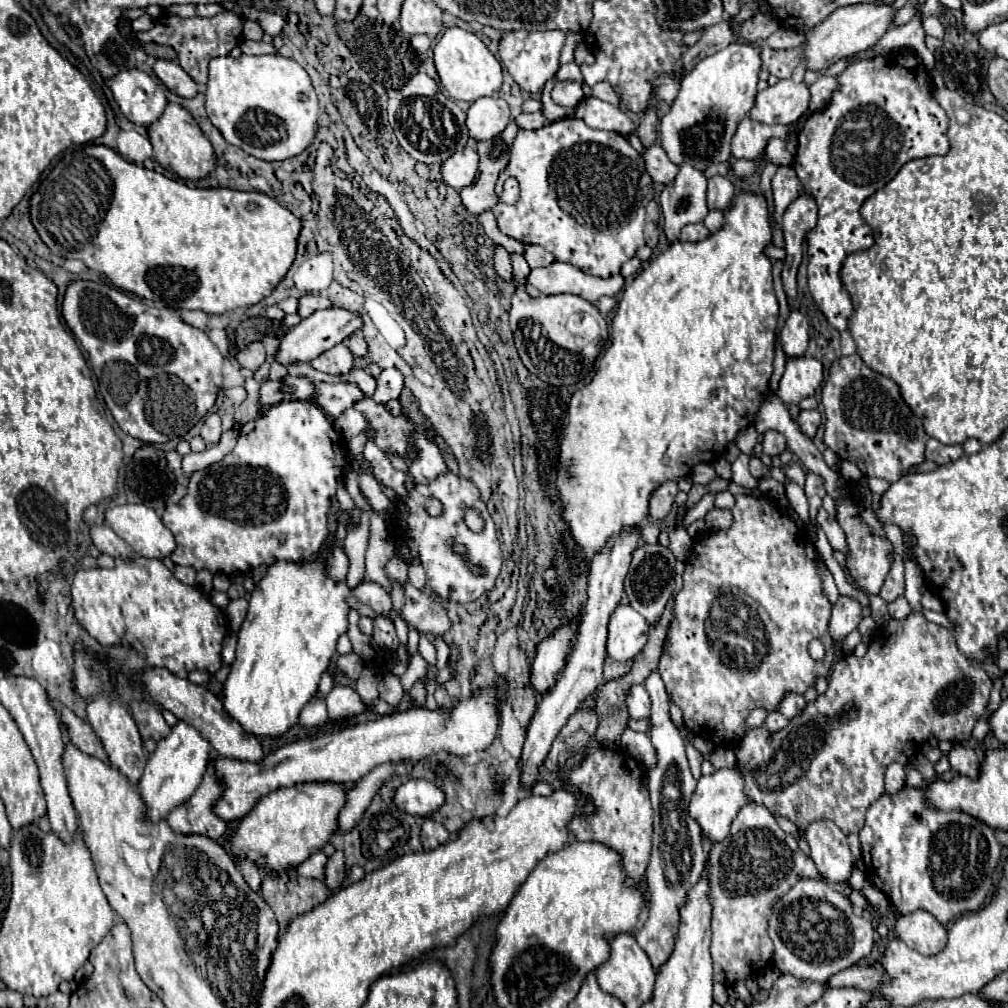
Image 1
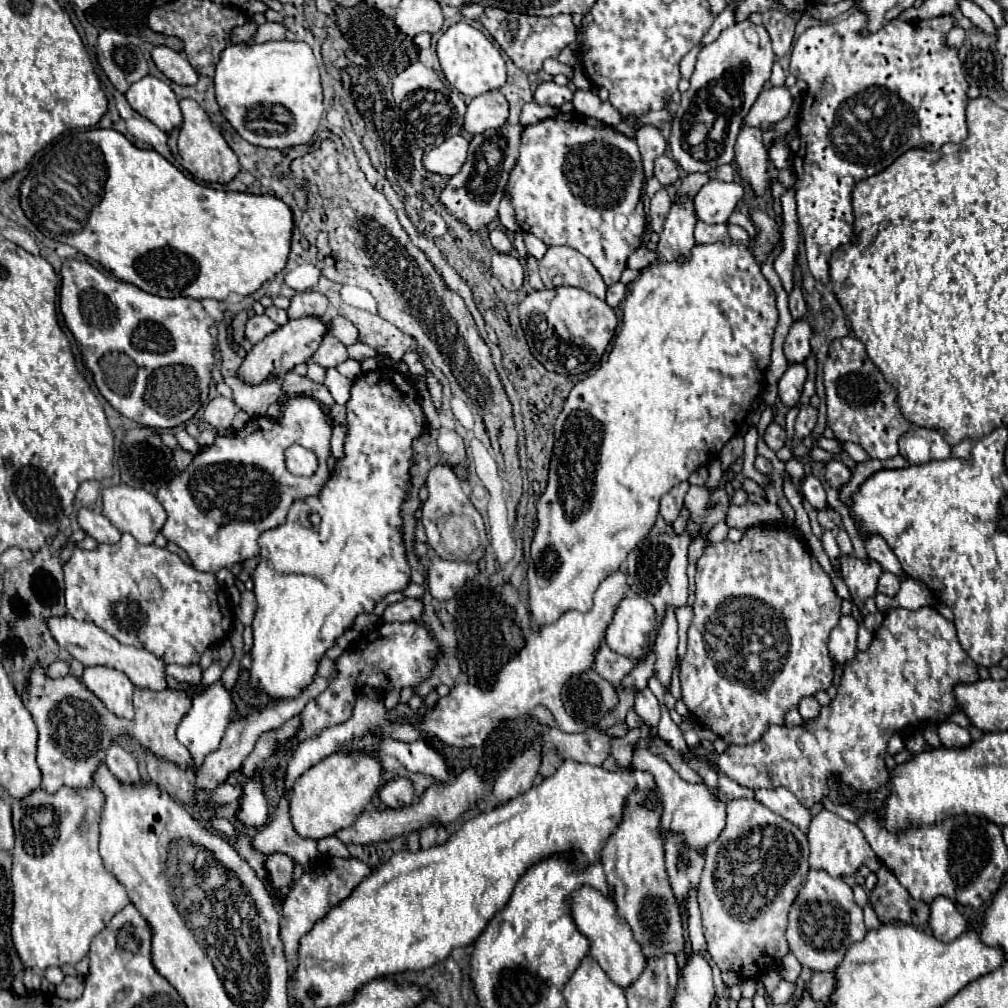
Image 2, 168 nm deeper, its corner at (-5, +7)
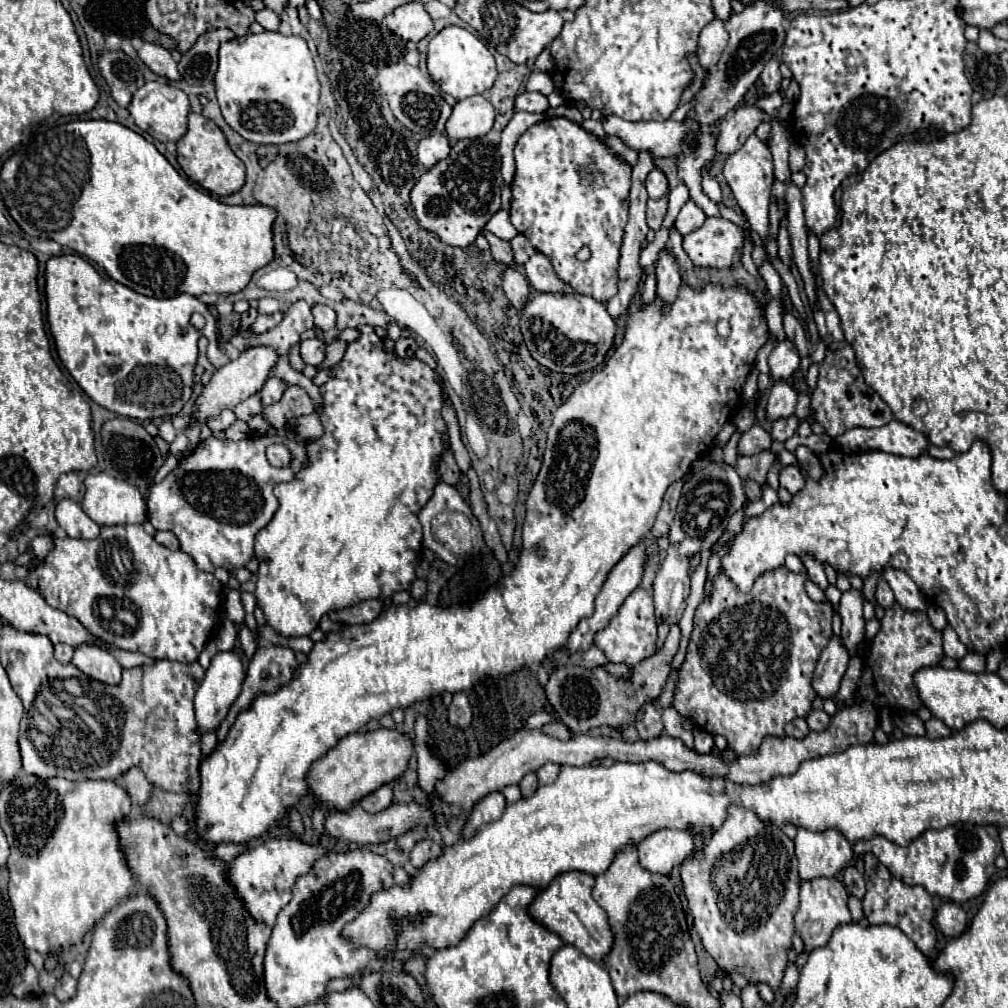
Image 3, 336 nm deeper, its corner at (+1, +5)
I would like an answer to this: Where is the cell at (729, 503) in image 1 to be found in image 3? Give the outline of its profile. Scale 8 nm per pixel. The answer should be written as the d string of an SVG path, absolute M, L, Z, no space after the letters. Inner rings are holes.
M802 556L802 562L808 570L808 576L812 578L812 582L816 582L822 590L826 590L830 584L826 580L826 574L824 574L824 566L820 562L816 562L812 556Z

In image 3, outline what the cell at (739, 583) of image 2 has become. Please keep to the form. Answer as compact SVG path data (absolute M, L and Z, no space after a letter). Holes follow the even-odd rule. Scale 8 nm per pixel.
M780 568L776 572L766 572L762 574L756 582L754 582L754 588L750 594L742 594L734 584L732 580L720 572L714 580L714 592L710 596L710 600L706 600L700 610L696 612L694 616L694 630L692 630L692 636L690 636L690 644L688 644L688 652L686 652L686 660L684 660L684 666L680 670L680 682L678 682L678 690L674 694L674 708L684 716L688 718L690 722L694 722L700 730L708 732L708 734L722 734L726 740L728 740L728 746L738 754L738 756L748 756L752 752L756 752L762 744L764 738L768 736L774 736L774 738L784 738L784 726L794 720L794 718L804 718L808 712L810 712L810 706L812 706L812 700L816 698L814 690L812 690L812 674L814 674L814 668L816 668L816 662L818 662L818 656L820 652L828 646L828 640L832 638L832 606L830 604L818 604L814 602L806 590L804 590L804 580L808 576L806 574L794 574L786 568ZM750 658L756 662L756 670L750 670Z

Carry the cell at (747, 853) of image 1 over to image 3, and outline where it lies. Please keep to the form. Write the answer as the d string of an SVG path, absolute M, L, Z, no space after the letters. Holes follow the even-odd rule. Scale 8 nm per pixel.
M734 806L728 812L726 824L722 824L710 842L704 848L694 848L694 852L682 862L680 874L694 916L694 928L716 964L730 974L738 972L748 982L762 982L778 992L788 964L788 950L792 948L794 914L800 904L798 890L802 880L794 856L794 842L780 828L758 820L758 816L748 808Z

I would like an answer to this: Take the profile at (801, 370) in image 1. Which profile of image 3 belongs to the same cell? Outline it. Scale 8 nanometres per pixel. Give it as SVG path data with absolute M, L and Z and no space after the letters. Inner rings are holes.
M774 382L772 390L768 394L768 404L766 404L766 418L768 420L778 420L778 418L788 418L794 414L796 408L796 398L798 394L788 382Z

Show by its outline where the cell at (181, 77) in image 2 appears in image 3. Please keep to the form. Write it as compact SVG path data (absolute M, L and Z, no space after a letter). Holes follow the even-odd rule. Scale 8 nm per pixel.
M144 42L144 46L138 50L138 56L154 74L164 76L168 80L180 80L176 62L166 48L152 42Z

